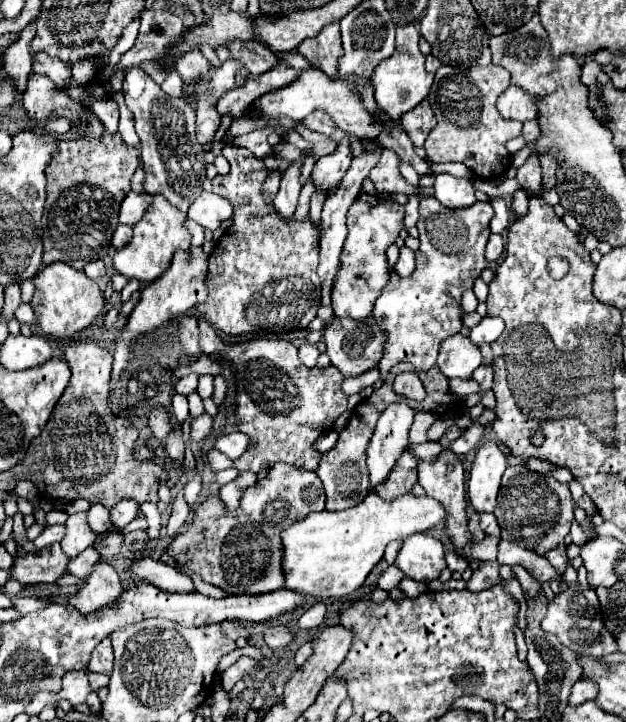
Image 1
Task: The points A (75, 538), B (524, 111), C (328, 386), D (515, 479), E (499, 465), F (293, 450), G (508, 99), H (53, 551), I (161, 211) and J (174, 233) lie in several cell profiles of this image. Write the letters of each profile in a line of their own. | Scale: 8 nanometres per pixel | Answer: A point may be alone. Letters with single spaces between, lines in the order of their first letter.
A
B G
C F
D
E
H
I J

